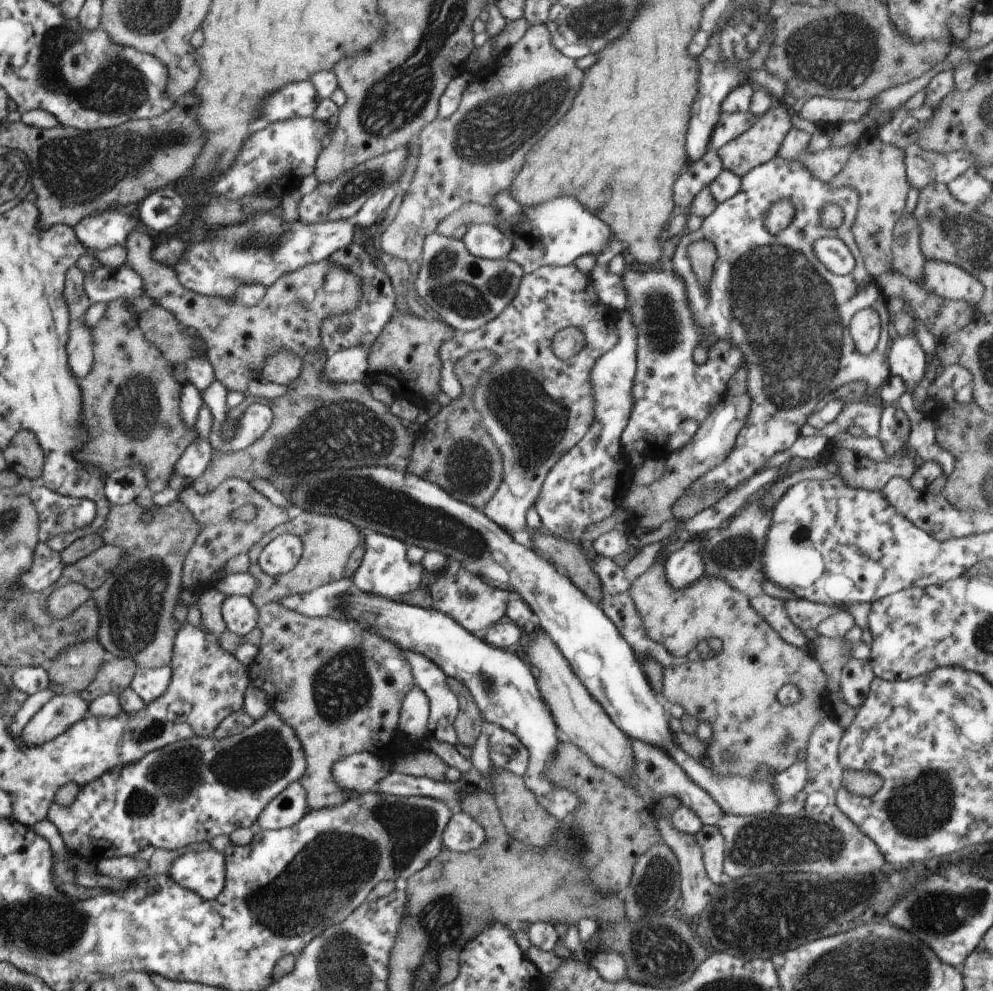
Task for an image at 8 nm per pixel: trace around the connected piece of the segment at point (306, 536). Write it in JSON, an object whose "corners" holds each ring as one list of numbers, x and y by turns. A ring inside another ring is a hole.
{"corners":[[307,510,295,511,284,524,271,528,255,542,248,551,248,573,255,578,257,586,248,597,254,603,278,602,285,596,300,592,308,593,321,586,340,580,343,577,344,567,352,550,359,546,362,533,355,529,347,520,327,514,316,514],[293,534,301,540,302,554,299,562,287,573,270,576,261,572,257,558,261,550,278,535]]}

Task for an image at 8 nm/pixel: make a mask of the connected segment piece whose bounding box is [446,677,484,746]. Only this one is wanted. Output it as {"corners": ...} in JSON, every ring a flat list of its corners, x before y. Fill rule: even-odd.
{"corners":[[447,677,446,680,447,686,457,696,459,703,459,712,457,712,455,722,453,722,457,741,463,746,473,746,484,722,481,712,479,712,475,702,461,682,452,677]]}

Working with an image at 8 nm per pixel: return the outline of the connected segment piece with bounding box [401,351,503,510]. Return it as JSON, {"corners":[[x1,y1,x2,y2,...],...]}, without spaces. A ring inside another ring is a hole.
{"corners":[[472,351,461,356,453,364,453,374,457,376,457,382,461,382,461,394,457,398,449,399,444,406,441,406,439,412,424,424,425,432,429,432,435,442,423,442,423,430,415,433,411,458,405,469,401,470,417,478,427,478,427,480,439,478,441,480,439,486,451,498,478,510,485,507,503,478,501,456,493,440,481,426,479,412,473,408,473,402,471,402,473,388,477,384,477,378,483,367,491,366,495,360,497,360,495,354,489,354,487,351]]}

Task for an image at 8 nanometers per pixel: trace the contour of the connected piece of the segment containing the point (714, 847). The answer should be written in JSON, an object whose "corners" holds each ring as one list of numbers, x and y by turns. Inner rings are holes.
{"corners":[[701,826,694,836,702,855,703,870,712,883,719,884,725,877,722,870,724,840,715,826]]}

